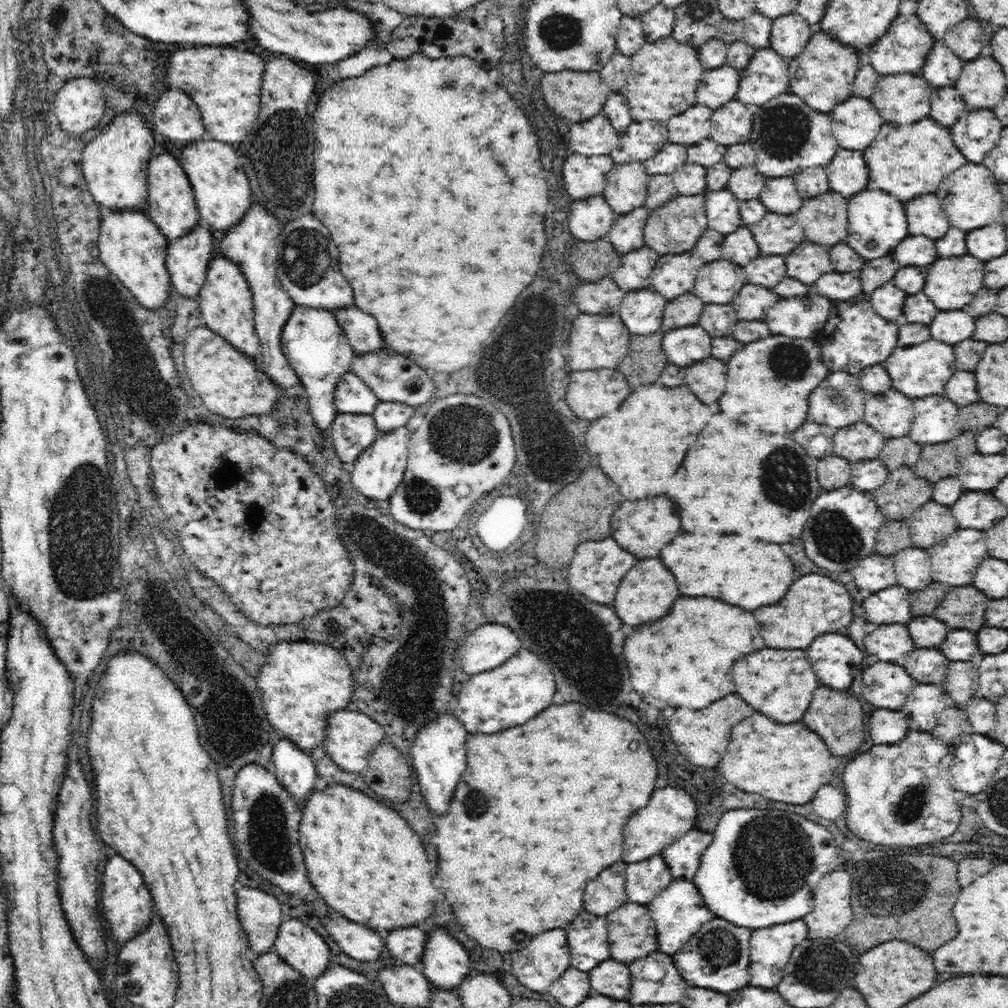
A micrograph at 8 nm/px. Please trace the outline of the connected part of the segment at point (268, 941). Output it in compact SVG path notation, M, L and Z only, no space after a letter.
M238 885L237 915L247 934L250 950L259 956L270 952L282 924L280 902L264 890Z

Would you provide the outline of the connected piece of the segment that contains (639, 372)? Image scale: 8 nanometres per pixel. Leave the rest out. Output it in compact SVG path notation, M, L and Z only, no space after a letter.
M661 328L652 334L630 335L629 352L618 368L628 378L632 390L638 386L654 384L654 380L659 379L660 372L670 363L663 349L664 335Z

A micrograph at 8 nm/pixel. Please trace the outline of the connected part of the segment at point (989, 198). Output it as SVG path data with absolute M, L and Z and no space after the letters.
M966 161L962 168L958 168L954 174L950 174L950 178L946 178L946 182L942 182L936 194L950 218L950 226L969 232L992 223L1003 223L1001 211L1004 200L999 191L999 182L984 163Z

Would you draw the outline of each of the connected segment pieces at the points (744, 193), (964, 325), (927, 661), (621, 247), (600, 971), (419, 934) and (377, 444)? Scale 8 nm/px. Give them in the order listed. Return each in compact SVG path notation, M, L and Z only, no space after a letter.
M751 164L747 167L733 169L727 188L737 196L739 201L759 199L759 194L766 186L767 179L765 175L758 172L755 164Z
M964 310L939 311L930 323L931 336L947 344L956 344L974 334L975 319Z
M916 648L902 664L916 683L940 685L945 679L947 666L951 660L941 651L934 648Z
M638 207L628 214L615 218L609 232L610 242L622 256L645 245L644 229L650 214L646 207Z
M608 958L588 974L594 990L616 990L616 992L600 992L600 994L606 994L618 1000L624 1000L628 996L628 992L622 992L622 990L630 990L630 970L626 964L614 958Z
M412 926L412 928L400 928L392 930L386 940L386 952L391 961L403 964L416 964L422 960L424 946L426 946L426 932Z
M401 426L396 430L378 435L377 439L360 453L360 456L349 467L351 483L358 492L374 500L388 502L402 482L407 465L407 444L411 434L405 426Z

